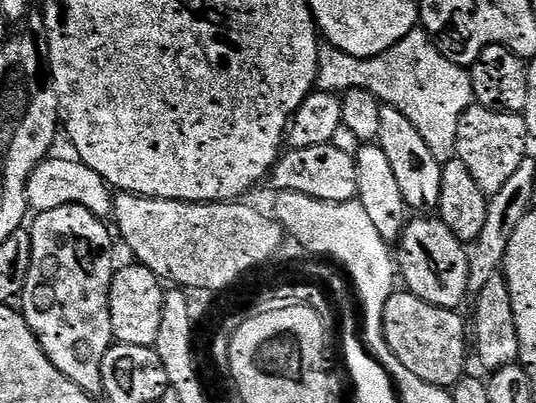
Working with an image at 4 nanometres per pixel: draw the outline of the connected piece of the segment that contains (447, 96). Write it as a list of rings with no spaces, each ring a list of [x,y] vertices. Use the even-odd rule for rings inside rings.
[[[415,30],[406,36],[401,43],[383,54],[386,60],[374,56],[374,64],[366,64],[366,80],[358,80],[354,72],[342,72],[338,84],[366,84],[363,89],[378,97],[383,105],[390,105],[404,114],[412,126],[420,132],[424,142],[442,162],[455,159],[458,148],[458,127],[467,115],[464,106],[472,106],[474,84],[465,67],[454,64],[449,55],[437,48],[435,41],[425,31]],[[422,50],[426,50],[424,60]]]

